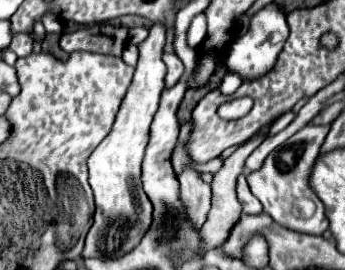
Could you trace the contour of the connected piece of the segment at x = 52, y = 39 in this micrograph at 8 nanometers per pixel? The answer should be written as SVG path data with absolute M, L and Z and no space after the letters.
M47 33L45 39L43 39L43 43L41 43L41 47L43 47L45 51L53 53L53 55L59 57L59 59L67 59L67 57L69 57L69 55L59 47L59 35L55 35L55 33Z

